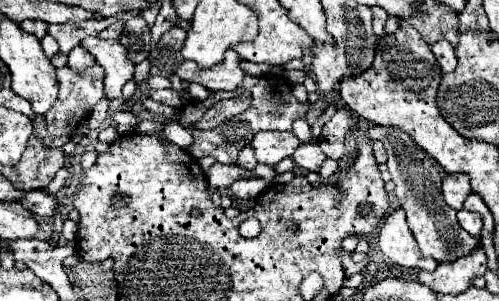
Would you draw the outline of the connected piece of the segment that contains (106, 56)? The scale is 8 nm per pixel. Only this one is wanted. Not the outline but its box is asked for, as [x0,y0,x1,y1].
[81,36,135,100]

